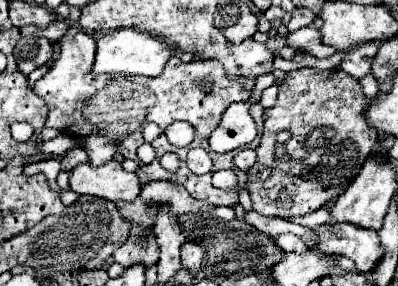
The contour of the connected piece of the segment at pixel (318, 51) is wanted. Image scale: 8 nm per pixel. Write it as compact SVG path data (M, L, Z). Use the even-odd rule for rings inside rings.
M305 26L305 28L299 28L295 32L289 32L287 34L287 46L303 50L309 56L315 56L315 58L327 58L327 56L337 52L333 46L325 46L321 42L319 30L313 28L313 26Z

